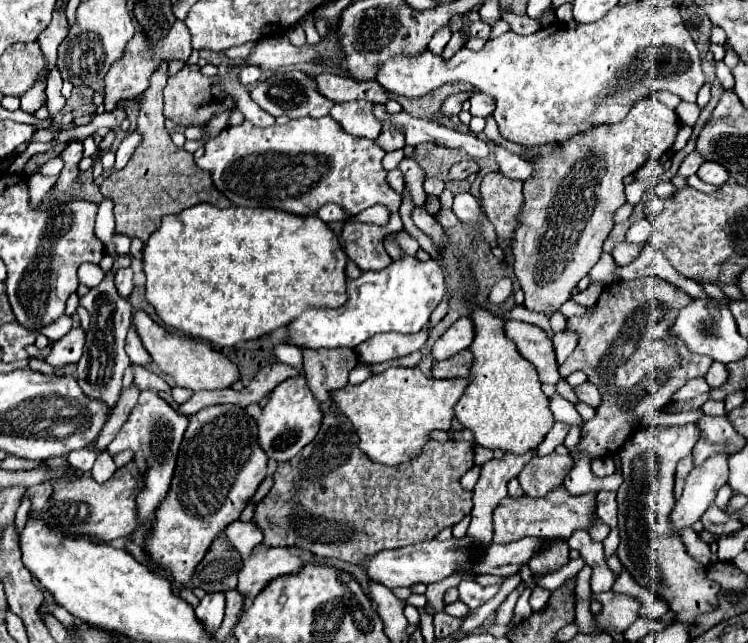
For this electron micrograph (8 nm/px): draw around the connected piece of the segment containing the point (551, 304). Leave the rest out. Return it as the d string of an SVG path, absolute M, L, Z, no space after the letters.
M648 96L634 104L634 108L620 124L588 130L572 138L572 142L564 142L564 146L558 146L556 150L552 146L534 148L538 150L538 158L530 162L536 166L536 178L524 184L524 206L520 208L518 226L512 238L512 252L516 256L514 274L520 288L524 290L524 306L528 310L542 312L550 318L566 300L570 300L572 288L576 288L576 284L598 262L602 244L614 228L614 212L626 202L622 180L634 174L646 160L666 154L676 142L680 128L682 122L676 112L660 104L656 96Z

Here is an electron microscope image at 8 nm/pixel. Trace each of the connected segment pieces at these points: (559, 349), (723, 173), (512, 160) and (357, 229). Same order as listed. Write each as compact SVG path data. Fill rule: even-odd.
M558 332L554 336L554 354L556 354L556 364L564 364L564 360L572 354L572 350L576 348L576 334L568 334L568 332Z
M704 162L704 166L700 166L698 170L700 180L714 184L714 186L722 186L728 180L728 170L716 162Z
M496 148L494 150L496 154L496 160L500 164L500 172L506 176L506 178L512 178L512 180L520 180L520 182L526 182L532 174L534 174L534 166L514 154L510 154L508 150L504 148Z
M390 214L386 226L346 222L342 232L344 250L360 270L384 270L392 260L386 254L382 240L386 234L398 230L402 230L402 220L398 214Z

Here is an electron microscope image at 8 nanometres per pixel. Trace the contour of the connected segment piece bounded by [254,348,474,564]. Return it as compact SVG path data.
M302 350L304 354L304 374L308 386L314 390L316 398L322 402L324 422L314 438L296 458L280 462L274 474L274 488L256 506L254 522L264 532L264 546L296 546L310 550L322 558L338 558L344 562L360 562L368 554L376 554L388 548L400 548L416 544L422 540L432 540L444 528L456 526L464 516L472 512L472 492L462 490L460 478L474 466L474 446L470 442L450 440L440 444L430 440L424 452L412 462L400 466L384 466L372 462L358 448L358 434L352 422L336 408L330 394L348 384L348 374L358 366L358 356L354 350Z

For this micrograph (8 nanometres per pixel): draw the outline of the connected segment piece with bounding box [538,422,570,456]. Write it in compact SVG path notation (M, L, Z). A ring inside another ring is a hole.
M556 422L554 428L548 432L548 436L544 438L544 442L538 446L538 454L540 456L546 456L546 454L552 454L556 450L556 446L560 446L568 434L570 426L568 424L562 424L562 422Z

